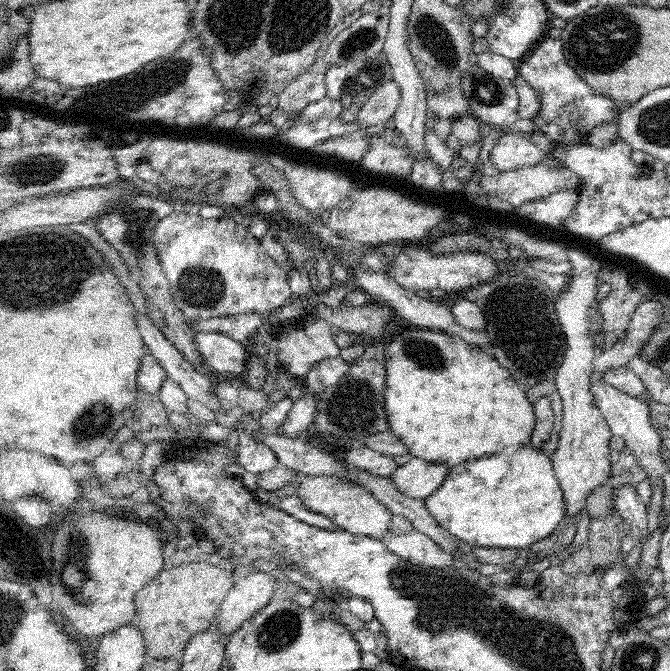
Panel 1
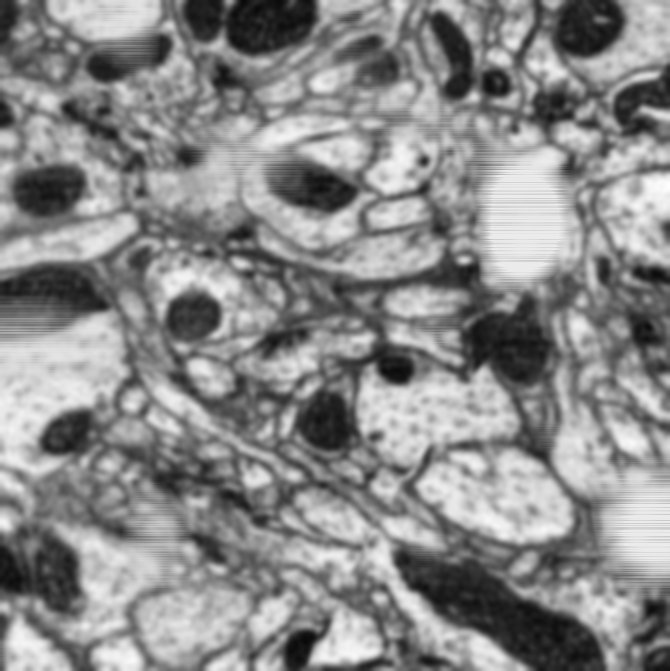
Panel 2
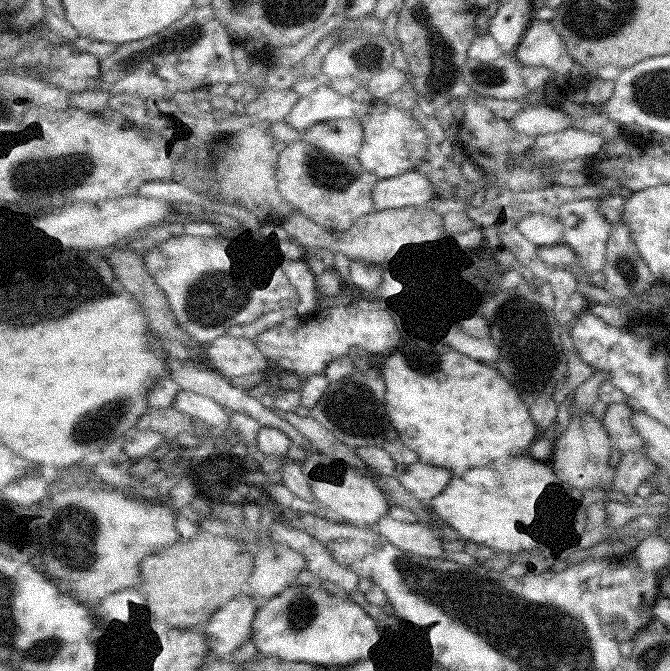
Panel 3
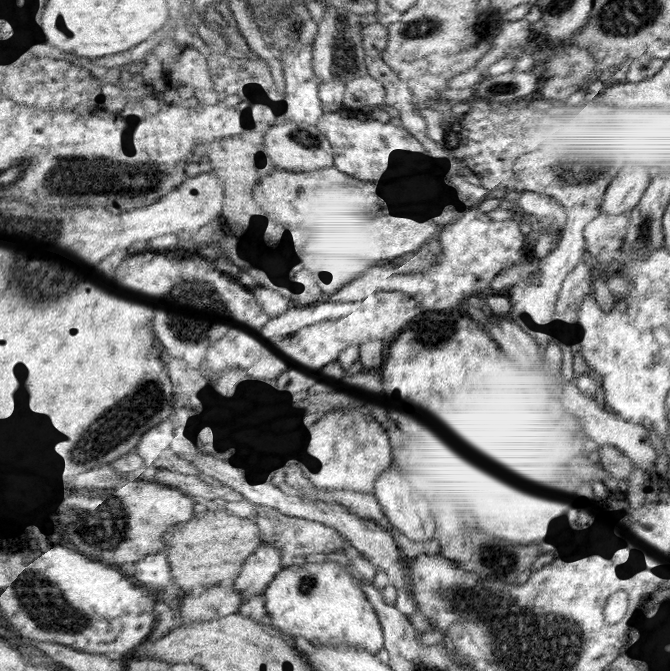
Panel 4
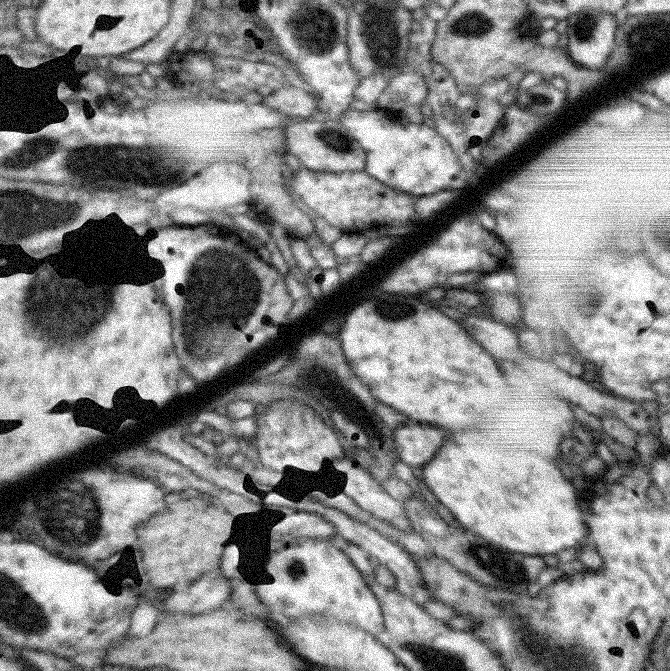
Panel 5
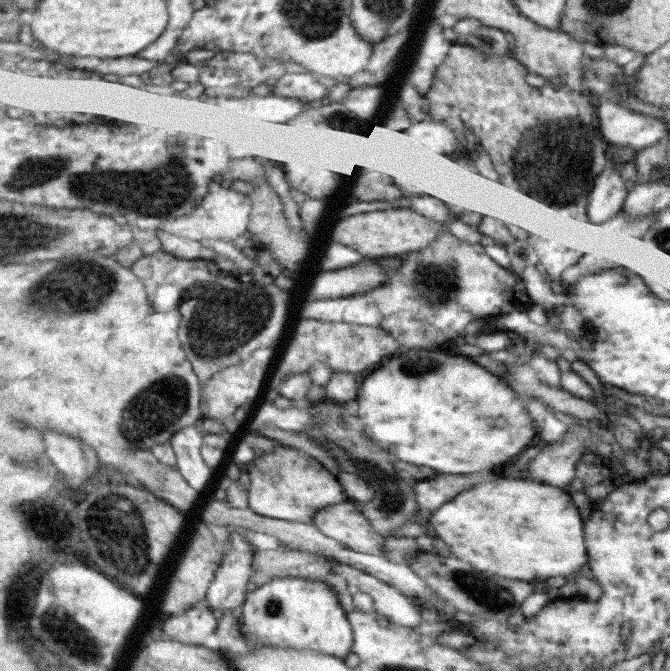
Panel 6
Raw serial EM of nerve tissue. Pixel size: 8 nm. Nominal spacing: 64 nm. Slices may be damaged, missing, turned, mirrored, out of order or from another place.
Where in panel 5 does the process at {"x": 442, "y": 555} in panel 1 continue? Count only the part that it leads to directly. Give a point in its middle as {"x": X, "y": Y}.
{"x": 365, "y": 490}

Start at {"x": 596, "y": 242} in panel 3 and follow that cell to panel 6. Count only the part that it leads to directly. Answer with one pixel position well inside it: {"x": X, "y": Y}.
{"x": 610, "y": 196}

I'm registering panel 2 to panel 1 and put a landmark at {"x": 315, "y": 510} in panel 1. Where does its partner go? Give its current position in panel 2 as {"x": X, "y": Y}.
{"x": 313, "y": 524}

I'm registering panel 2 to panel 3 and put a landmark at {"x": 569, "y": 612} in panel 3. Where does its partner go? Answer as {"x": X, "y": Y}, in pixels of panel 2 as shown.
{"x": 581, "y": 618}

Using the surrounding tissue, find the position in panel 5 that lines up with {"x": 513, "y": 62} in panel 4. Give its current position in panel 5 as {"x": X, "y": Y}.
{"x": 546, "y": 74}

